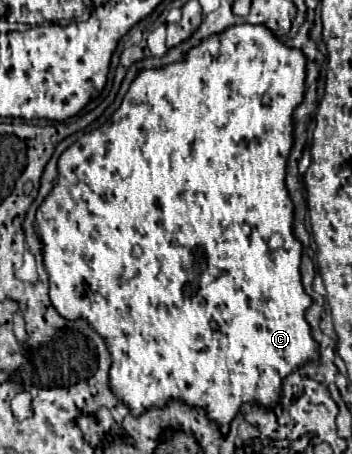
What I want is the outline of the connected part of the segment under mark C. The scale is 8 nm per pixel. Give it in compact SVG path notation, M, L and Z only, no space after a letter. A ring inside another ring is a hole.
M232 25L224 33L204 39L186 55L182 63L140 71L114 117L100 129L82 135L62 153L58 161L58 181L36 213L38 235L44 243L44 265L50 275L50 299L62 317L82 317L106 339L112 355L112 391L130 407L134 415L142 415L152 405L166 407L166 403L176 397L188 405L204 407L208 417L216 421L226 435L228 425L242 403L260 401L266 409L272 409L276 403L276 393L280 393L282 377L298 369L302 363L318 359L318 343L312 339L310 325L304 319L304 311L312 305L312 299L304 293L300 281L302 245L292 235L294 205L284 185L286 161L294 143L292 113L304 97L304 77L306 57L302 51L286 47L264 25ZM272 233L280 233L284 239L284 245L276 251L272 251L266 243ZM212 321L218 327L212 329Z

